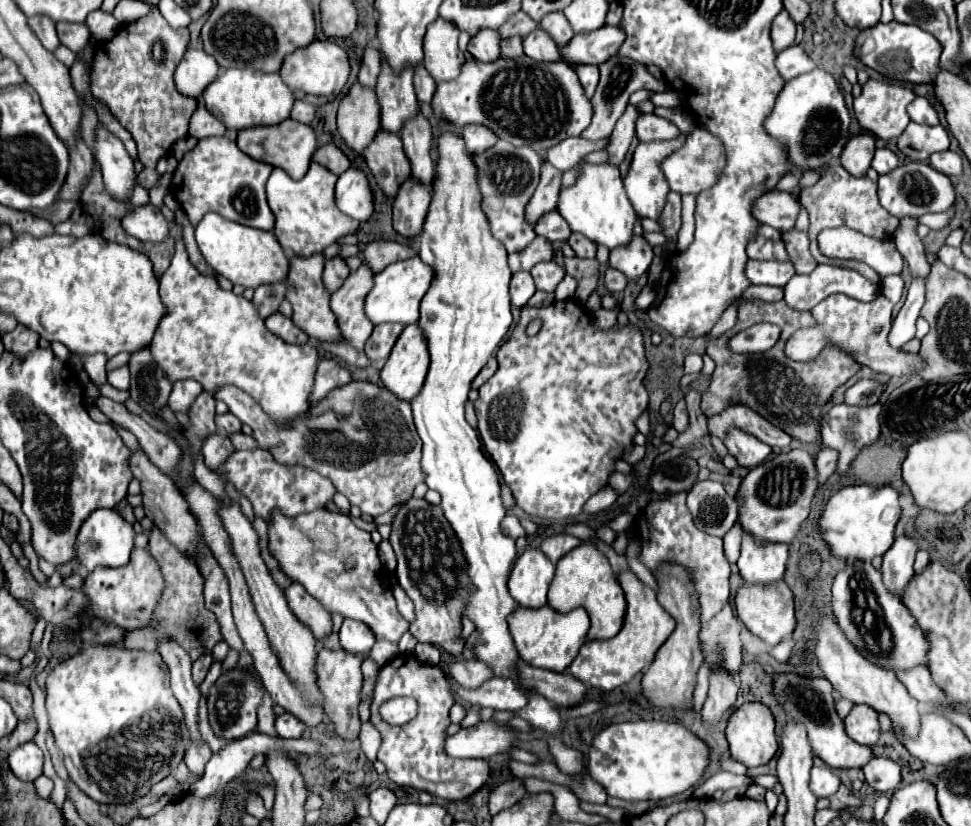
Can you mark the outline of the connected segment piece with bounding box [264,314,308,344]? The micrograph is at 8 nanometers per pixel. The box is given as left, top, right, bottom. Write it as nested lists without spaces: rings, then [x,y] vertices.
[[[272,314],[264,322],[270,332],[274,332],[276,336],[280,336],[282,340],[286,340],[290,344],[306,344],[308,342],[308,334],[302,332],[298,326],[294,326],[294,322],[282,314]]]

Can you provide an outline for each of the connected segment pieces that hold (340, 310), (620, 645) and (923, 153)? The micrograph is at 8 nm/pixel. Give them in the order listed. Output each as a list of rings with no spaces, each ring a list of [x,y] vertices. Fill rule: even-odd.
[[[360,266],[348,276],[344,286],[332,294],[330,308],[338,318],[342,340],[354,346],[358,352],[364,350],[366,340],[372,334],[374,324],[364,314],[364,298],[372,288],[372,272],[368,266]]]
[[[622,572],[620,584],[628,604],[622,630],[610,640],[588,640],[580,648],[572,666],[568,668],[576,680],[602,692],[610,692],[630,682],[636,674],[644,674],[644,670],[654,662],[658,648],[664,644],[664,640],[668,640],[668,636],[676,626],[670,614],[656,600],[656,592],[646,584],[642,584],[632,572]]]
[[[910,124],[904,134],[898,138],[898,150],[910,158],[924,162],[930,158],[934,152],[948,150],[950,138],[948,132],[938,124],[938,126],[924,126],[924,124]]]

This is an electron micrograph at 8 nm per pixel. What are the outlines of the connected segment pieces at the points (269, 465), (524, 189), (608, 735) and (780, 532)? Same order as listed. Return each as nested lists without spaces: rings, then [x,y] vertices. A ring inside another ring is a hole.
[[[262,448],[252,451],[235,451],[216,472],[228,472],[228,482],[232,482],[236,490],[242,492],[252,502],[254,514],[262,516],[264,520],[270,518],[270,512],[274,508],[282,510],[288,516],[324,508],[324,504],[330,502],[332,496],[336,494],[336,488],[328,478],[320,478],[320,474],[304,466],[288,468],[284,464],[278,464],[272,458],[272,454]]]
[[[498,140],[494,148],[474,154],[472,158],[478,170],[476,176],[482,192],[482,210],[490,222],[494,238],[498,238],[506,246],[508,254],[524,250],[536,238],[534,228],[524,220],[524,206],[532,198],[540,182],[540,168],[544,158],[534,150],[528,150],[528,146],[516,148],[504,140]]]
[[[638,720],[604,728],[590,746],[588,774],[608,796],[638,802],[664,800],[698,784],[708,766],[708,746],[674,722]]]
[[[788,450],[778,456],[770,456],[764,464],[752,468],[738,488],[738,494],[736,494],[736,498],[740,498],[738,524],[742,532],[754,538],[756,544],[768,544],[768,542],[788,544],[796,536],[800,524],[806,520],[814,492],[816,492],[816,468],[814,468],[814,458],[806,450]]]

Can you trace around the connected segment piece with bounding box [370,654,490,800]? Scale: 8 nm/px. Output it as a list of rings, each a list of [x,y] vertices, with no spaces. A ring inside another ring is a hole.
[[[400,654],[378,670],[374,700],[370,704],[370,722],[382,734],[378,760],[386,764],[390,780],[394,780],[400,786],[426,790],[432,796],[444,800],[466,798],[488,780],[488,770],[490,770],[488,760],[480,760],[480,758],[454,760],[442,752],[446,728],[450,724],[448,712],[452,704],[454,704],[454,694],[452,694],[450,678],[444,674],[444,670],[440,666],[416,662],[414,654]],[[396,696],[412,696],[418,702],[416,718],[404,726],[390,726],[378,714],[380,704]]]

